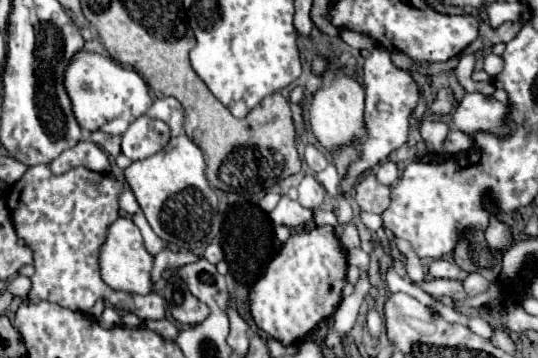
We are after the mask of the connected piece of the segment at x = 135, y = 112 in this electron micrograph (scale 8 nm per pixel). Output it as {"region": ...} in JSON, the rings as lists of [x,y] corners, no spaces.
{"region":[[[79,50],[65,68],[63,84],[71,98],[71,106],[73,106],[77,124],[89,132],[99,130],[101,126],[115,120],[115,134],[123,134],[127,130],[127,126],[135,118],[143,116],[147,112],[147,108],[151,106],[149,88],[147,88],[145,80],[135,70],[123,68],[119,62],[115,62],[103,54]]]}

